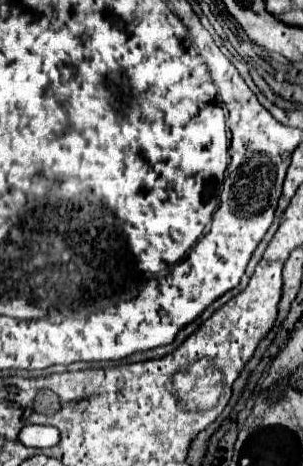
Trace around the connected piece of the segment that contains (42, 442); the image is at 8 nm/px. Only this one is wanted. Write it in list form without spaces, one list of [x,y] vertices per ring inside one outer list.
[[[26,425],[18,439],[26,445],[26,447],[52,447],[60,441],[60,433],[56,427],[48,427],[48,425]]]

